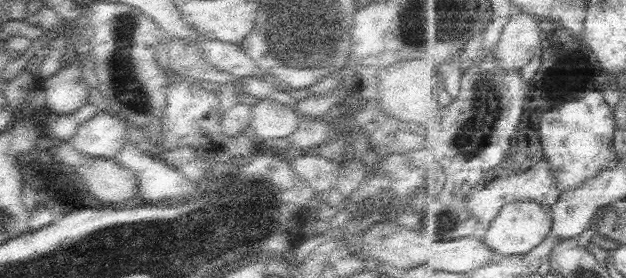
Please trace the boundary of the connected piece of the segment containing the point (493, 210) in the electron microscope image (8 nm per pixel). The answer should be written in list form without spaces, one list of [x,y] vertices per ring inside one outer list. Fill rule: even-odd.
[[[543,154],[542,160],[536,164],[523,168],[523,171],[517,171],[517,174],[513,174],[511,171],[507,174],[509,177],[489,181],[491,185],[487,189],[479,189],[477,191],[477,207],[473,207],[477,211],[475,214],[481,219],[481,229],[477,231],[478,235],[489,230],[489,225],[507,204],[516,201],[534,201],[548,208],[554,206],[562,196],[562,187],[560,183],[557,183],[557,177],[553,172],[555,172],[554,165]]]

